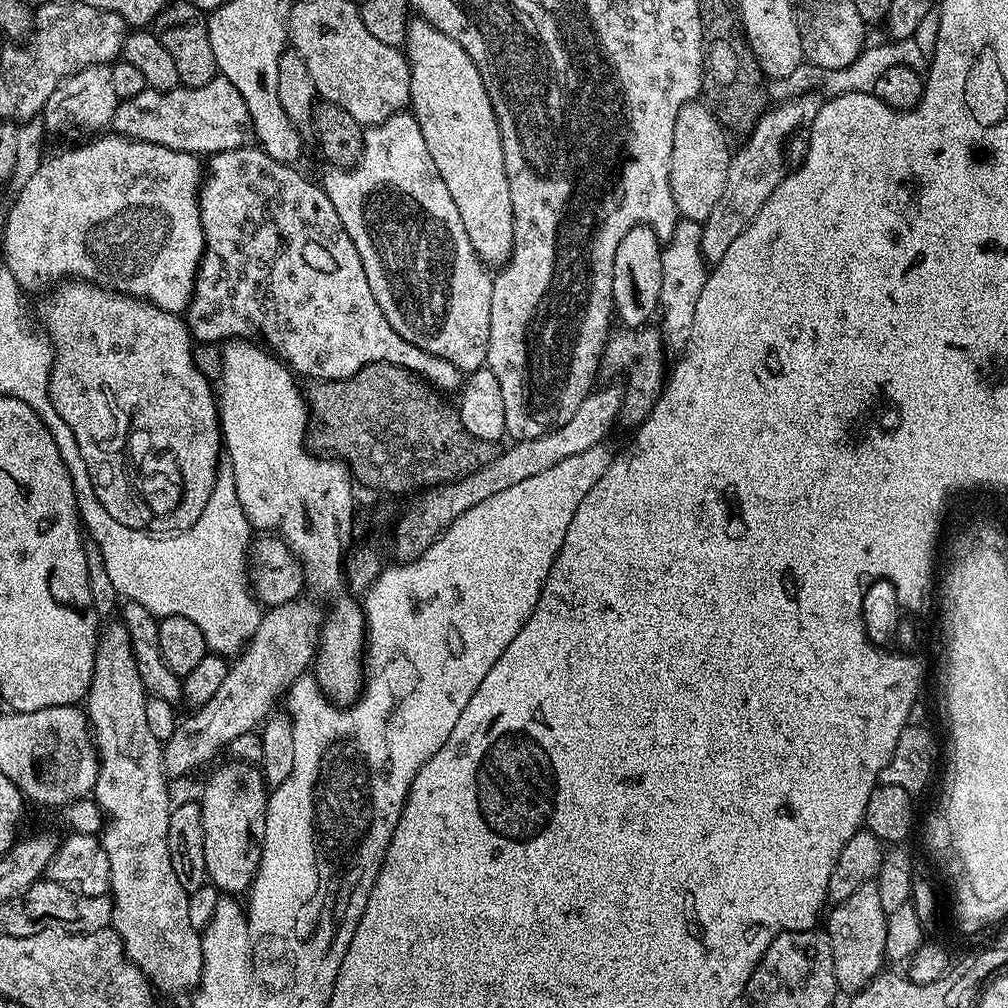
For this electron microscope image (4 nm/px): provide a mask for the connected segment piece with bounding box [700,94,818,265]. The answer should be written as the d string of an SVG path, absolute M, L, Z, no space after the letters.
M798 95L769 107L752 131L743 137L744 145L732 152L732 161L726 174L726 186L722 186L722 198L718 198L718 206L710 210L710 218L702 222L700 230L700 252L709 265L717 264L730 250L734 238L746 230L746 226L762 210L766 198L778 190L785 178L784 147L795 128L807 129L818 107L817 101L807 100L807 95Z

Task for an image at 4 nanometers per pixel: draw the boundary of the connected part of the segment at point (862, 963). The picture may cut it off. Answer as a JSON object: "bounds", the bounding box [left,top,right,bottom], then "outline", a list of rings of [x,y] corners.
{"bounds":[826,880,888,993],"outline":[[[875,880],[862,882],[850,898],[839,901],[832,913],[829,911],[826,931],[834,954],[834,978],[841,993],[861,992],[870,981],[879,976],[886,964],[886,926],[888,918],[882,910]]]}

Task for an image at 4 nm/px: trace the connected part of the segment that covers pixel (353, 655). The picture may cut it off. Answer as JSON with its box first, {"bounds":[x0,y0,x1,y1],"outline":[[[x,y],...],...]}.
{"bounds":[314,596,366,706],"outline":[[[348,596],[338,597],[336,605],[327,609],[326,619],[320,626],[314,675],[329,701],[348,706],[359,700],[366,675],[366,625],[363,607]]]}

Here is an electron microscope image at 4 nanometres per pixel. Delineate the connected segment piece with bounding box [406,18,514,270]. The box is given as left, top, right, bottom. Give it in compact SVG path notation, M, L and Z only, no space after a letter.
M423 18L409 19L406 55L410 66L410 111L422 130L422 138L426 138L426 150L430 150L434 166L438 166L438 174L442 174L442 182L446 182L446 190L450 190L454 206L458 206L458 218L462 218L462 226L466 226L466 238L470 238L470 246L474 246L484 265L499 270L512 257L514 206L510 202L502 134L498 130L498 118L494 114L490 94L482 82L482 74L478 74L478 66L474 66L470 54L466 54L466 50L462 50L454 38L446 38L442 30L430 26L430 22Z

